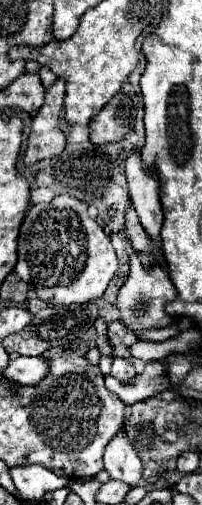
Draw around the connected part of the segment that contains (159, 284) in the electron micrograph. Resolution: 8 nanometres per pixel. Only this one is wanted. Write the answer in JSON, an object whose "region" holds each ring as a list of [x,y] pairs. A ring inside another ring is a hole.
{"region":[[[125,240],[125,242],[127,242],[127,252],[129,252],[131,272],[129,272],[127,282],[121,286],[121,290],[117,294],[117,310],[121,312],[123,326],[133,334],[143,334],[153,328],[167,328],[167,326],[177,324],[179,318],[173,318],[165,312],[165,304],[177,298],[177,290],[175,290],[171,278],[167,276],[167,272],[159,264],[145,268],[139,260],[139,254],[131,246],[131,242],[129,240]]]}

